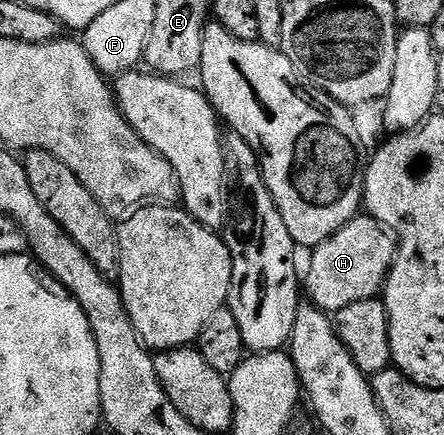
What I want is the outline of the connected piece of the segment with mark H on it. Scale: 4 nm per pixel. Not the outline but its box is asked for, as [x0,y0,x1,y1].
[304,214,396,314]

